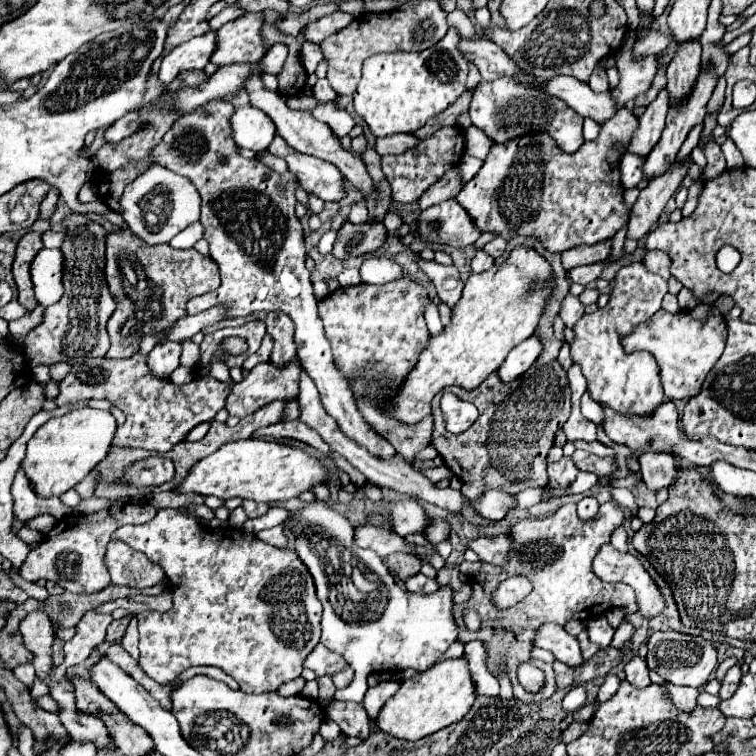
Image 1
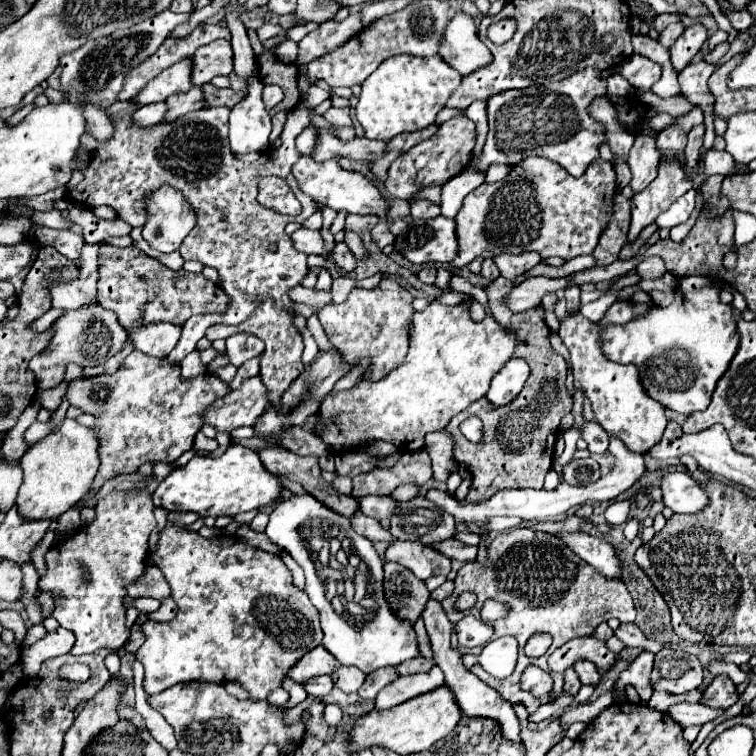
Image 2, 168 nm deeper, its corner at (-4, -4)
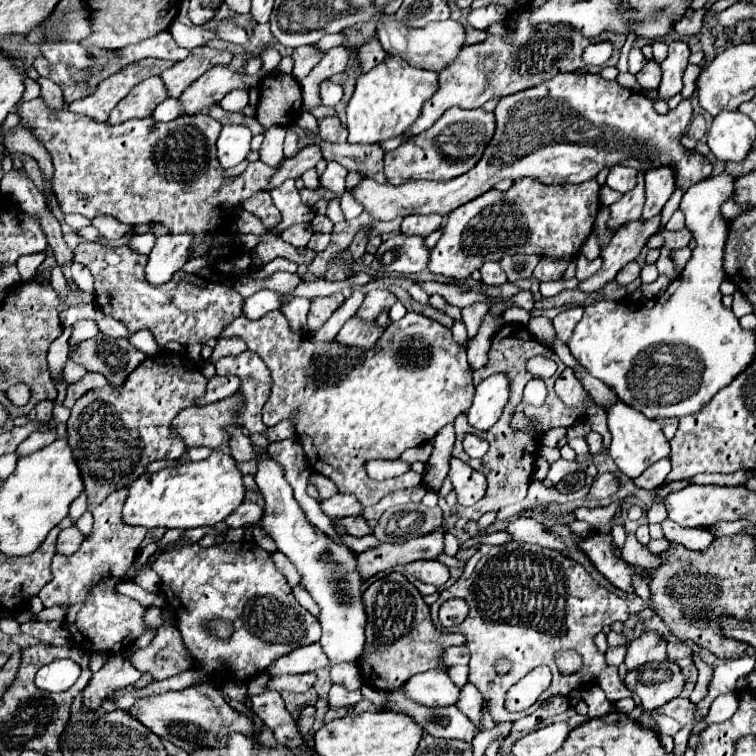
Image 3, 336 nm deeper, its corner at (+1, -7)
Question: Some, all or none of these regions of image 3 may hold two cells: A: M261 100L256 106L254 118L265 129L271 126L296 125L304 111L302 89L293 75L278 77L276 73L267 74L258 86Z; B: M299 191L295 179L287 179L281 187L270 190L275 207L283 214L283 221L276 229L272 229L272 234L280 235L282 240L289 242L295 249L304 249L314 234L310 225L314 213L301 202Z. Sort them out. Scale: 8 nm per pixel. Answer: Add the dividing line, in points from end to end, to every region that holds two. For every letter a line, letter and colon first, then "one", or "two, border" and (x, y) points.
A: one
B: two, border (309, 223), (292, 223), (280, 235)

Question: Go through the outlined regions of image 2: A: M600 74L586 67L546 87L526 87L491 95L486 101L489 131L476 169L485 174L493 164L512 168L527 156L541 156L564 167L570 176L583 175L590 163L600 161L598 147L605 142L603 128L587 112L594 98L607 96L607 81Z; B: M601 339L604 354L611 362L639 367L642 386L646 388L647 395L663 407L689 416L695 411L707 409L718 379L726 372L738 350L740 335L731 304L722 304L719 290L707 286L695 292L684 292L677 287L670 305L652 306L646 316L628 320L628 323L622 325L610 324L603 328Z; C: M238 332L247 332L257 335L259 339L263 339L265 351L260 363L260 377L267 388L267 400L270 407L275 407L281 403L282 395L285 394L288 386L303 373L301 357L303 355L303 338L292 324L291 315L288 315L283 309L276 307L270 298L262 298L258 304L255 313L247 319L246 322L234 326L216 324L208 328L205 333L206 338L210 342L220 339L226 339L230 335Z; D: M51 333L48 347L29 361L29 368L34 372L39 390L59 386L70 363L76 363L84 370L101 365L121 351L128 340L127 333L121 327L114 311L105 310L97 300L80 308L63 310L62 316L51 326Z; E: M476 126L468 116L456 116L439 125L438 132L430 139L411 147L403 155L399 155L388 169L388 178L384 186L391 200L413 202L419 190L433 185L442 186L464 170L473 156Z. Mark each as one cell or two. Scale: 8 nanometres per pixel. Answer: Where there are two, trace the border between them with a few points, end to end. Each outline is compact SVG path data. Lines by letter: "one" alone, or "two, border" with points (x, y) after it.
A: one
B: one
C: one
D: one
E: one

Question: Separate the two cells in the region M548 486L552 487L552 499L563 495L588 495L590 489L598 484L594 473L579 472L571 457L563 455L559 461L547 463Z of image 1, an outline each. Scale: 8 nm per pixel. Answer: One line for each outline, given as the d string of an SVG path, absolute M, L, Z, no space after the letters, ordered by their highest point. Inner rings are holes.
M563 455L559 461L547 463L548 486L566 489L576 480L579 470L571 457Z
M579 472L577 473L576 480L574 480L574 482L566 489L553 488L551 497L554 499L555 497L562 497L563 495L576 495L576 493L588 495L590 489L598 484L598 479L599 478L596 477L594 473Z

